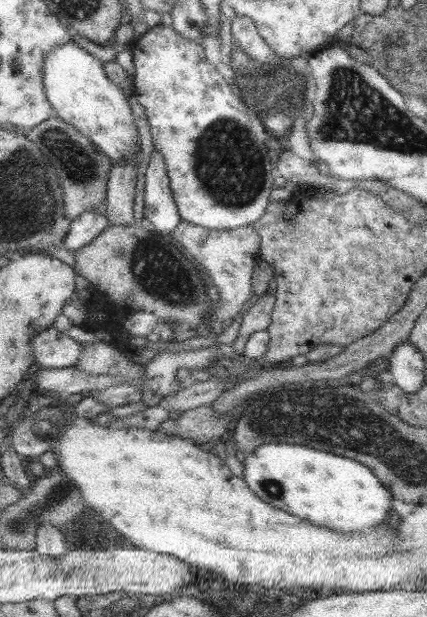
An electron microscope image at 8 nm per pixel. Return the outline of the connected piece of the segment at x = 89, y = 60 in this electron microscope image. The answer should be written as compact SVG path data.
M67 43L47 55L44 81L54 114L85 133L115 164L124 158L130 160L140 150L139 130L127 95L108 77L104 64L76 43Z

